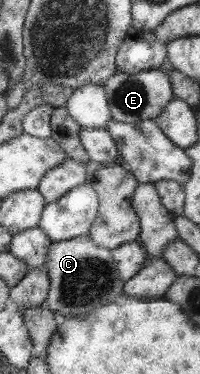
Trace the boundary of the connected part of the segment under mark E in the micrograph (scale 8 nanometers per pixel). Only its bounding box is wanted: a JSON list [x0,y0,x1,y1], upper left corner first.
[103,69,174,123]

